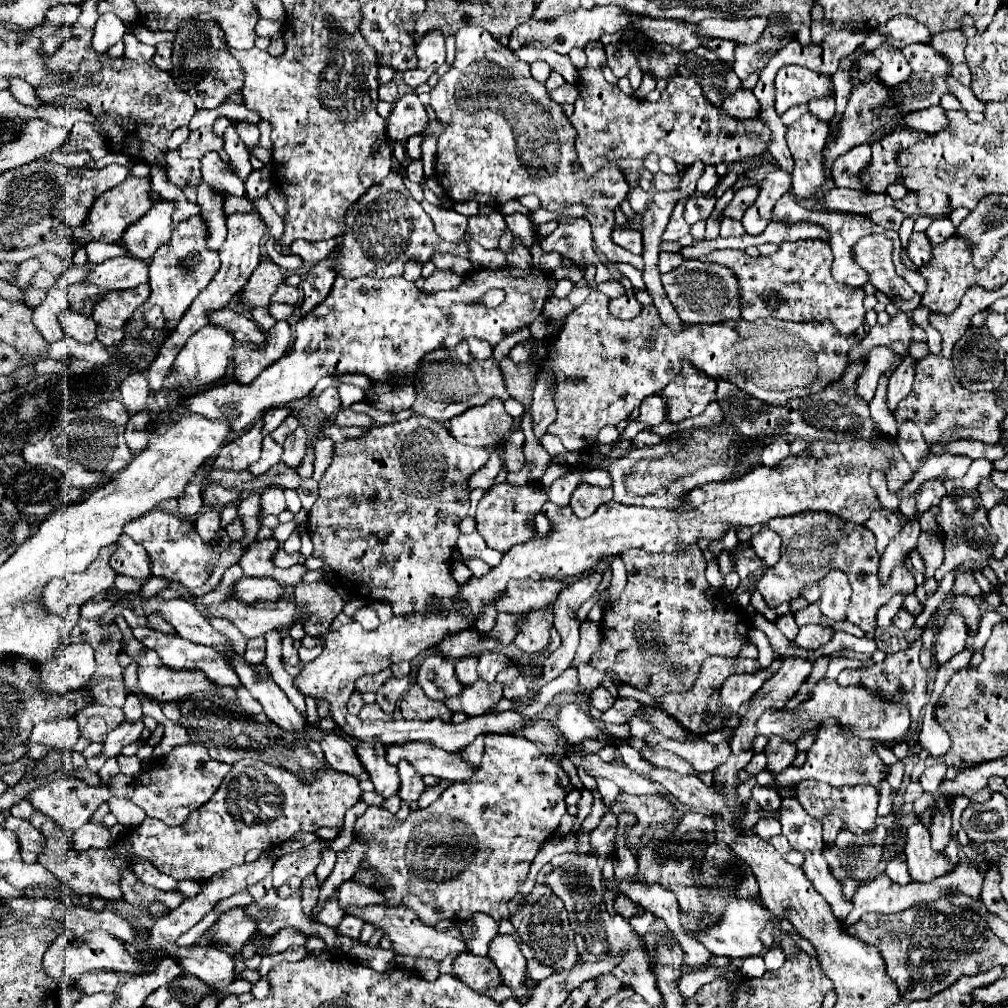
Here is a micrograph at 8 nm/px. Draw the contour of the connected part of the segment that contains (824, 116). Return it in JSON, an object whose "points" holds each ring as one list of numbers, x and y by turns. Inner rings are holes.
{"points":[[815,99,815,103,809,103,809,111,815,113,817,119,821,119,823,123,829,123,831,117,833,117,833,111,835,111,835,99]]}

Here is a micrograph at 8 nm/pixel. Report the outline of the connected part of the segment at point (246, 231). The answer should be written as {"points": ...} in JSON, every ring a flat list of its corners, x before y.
{"points":[[259,213,253,215,229,215,227,217,227,237,223,241,223,245,219,247,219,257,221,257,221,267,217,271,217,275,211,279,211,283,195,297,195,303,191,303,191,307,187,309,187,313,183,315,183,319,179,321,177,329,167,337,167,341,161,345,157,359,151,363,149,367,149,387,151,391,159,391,163,385,165,375,169,373,177,353,183,349,183,345,187,343,187,339,199,331,201,327,207,325,207,311,211,309,223,309,229,305,229,301,243,289,243,285,247,283,249,275,253,273,253,269,259,265,261,261,261,251,259,251,259,243,263,237,269,235,269,229,265,225,265,221,259,217]]}

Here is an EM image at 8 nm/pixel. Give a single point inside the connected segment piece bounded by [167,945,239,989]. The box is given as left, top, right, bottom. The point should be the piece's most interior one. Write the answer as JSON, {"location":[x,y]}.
{"location":[214,967]}

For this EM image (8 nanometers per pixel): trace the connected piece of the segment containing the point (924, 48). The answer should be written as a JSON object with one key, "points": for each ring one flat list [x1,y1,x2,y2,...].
{"points":[[911,45,911,47,905,47,903,49,903,55,905,59,909,61,909,67,915,71,915,73,921,73,921,71,929,71,933,75,949,75,947,69,949,69,949,63,947,59,935,51,931,45]]}

